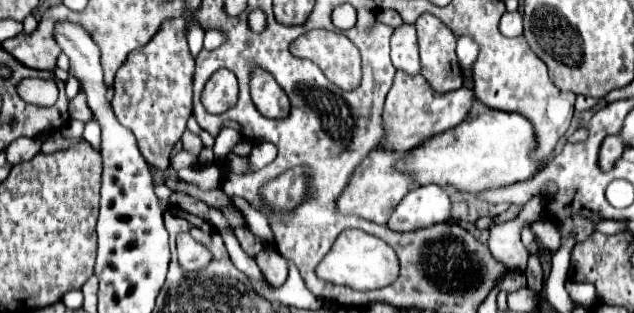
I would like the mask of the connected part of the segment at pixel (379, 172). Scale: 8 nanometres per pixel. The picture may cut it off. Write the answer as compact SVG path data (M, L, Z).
M373 149L359 163L359 167L349 177L349 183L345 185L345 191L337 197L337 211L341 215L357 215L357 217L363 217L367 221L385 225L387 219L389 219L389 215L395 211L397 203L413 187L413 179L409 175L405 175L405 173L401 173L401 171L395 169L395 165L397 165L397 161L401 157L403 155L399 155L399 153Z

